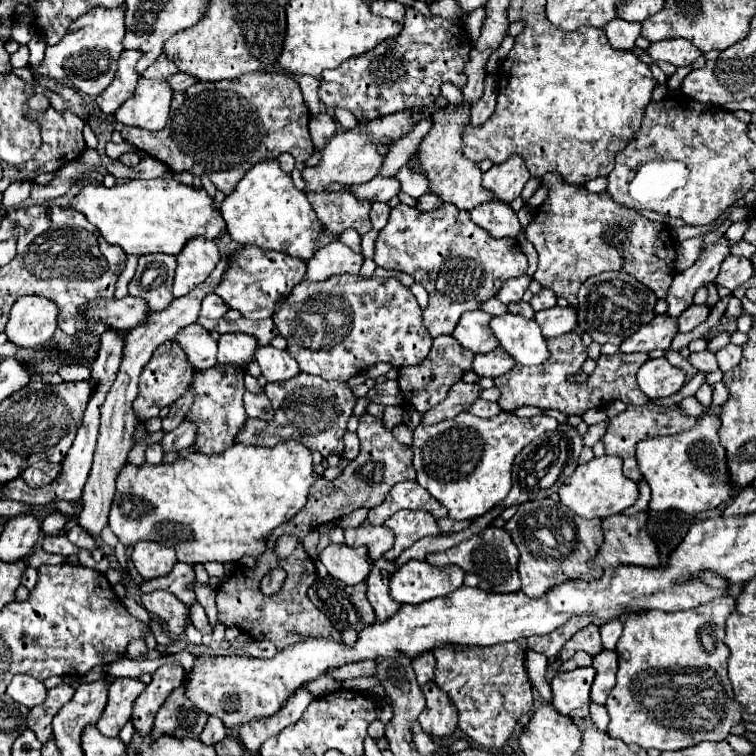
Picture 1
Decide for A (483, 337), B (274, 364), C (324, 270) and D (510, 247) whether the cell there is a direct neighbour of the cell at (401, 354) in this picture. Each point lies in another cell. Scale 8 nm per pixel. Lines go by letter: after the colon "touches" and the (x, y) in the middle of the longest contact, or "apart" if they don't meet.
A: apart
B: touches (294, 360)
C: touches (330, 277)
D: touches (424, 326)

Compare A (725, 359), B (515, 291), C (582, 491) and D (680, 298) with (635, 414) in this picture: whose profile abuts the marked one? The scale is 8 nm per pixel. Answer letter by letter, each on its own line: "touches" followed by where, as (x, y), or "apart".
A: apart
B: apart
C: touches (622, 467)
D: apart

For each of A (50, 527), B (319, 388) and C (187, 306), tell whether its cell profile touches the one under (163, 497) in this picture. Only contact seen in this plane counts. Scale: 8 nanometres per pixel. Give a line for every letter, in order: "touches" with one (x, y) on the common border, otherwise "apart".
A: apart
B: touches (275, 444)
C: touches (114, 493)

